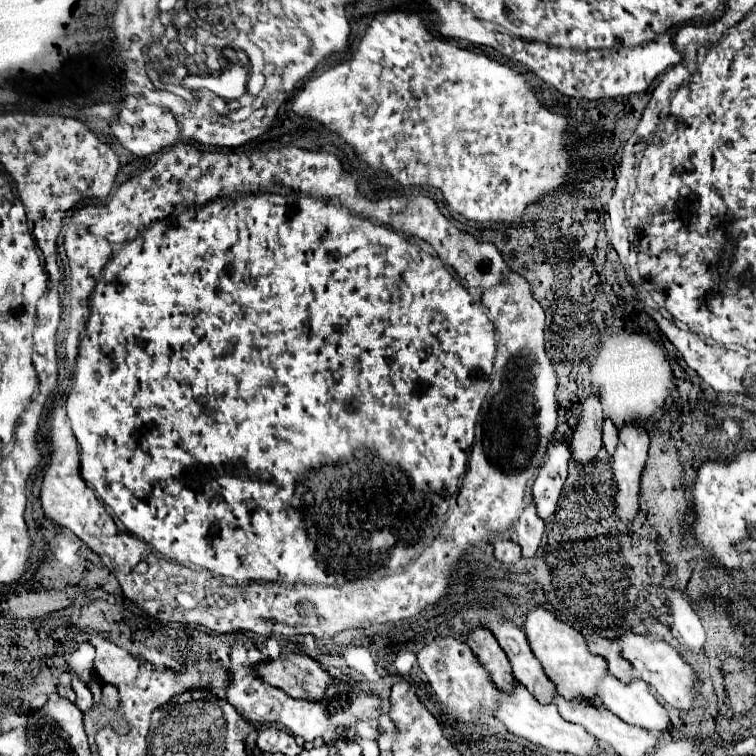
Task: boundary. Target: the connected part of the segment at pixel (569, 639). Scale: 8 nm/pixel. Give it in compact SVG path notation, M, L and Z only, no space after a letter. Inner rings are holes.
M533 605L527 611L523 629L529 639L529 647L533 655L543 665L547 677L557 685L557 691L565 699L583 697L587 701L595 701L595 683L599 681L599 677L607 673L607 663L605 659L589 653L585 637L579 631L575 631L571 625L559 621L555 613L543 605Z

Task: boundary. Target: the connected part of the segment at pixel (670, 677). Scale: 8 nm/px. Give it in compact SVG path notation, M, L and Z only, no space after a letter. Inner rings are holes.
M623 629L617 637L617 643L621 647L621 655L637 669L639 677L655 687L655 691L663 697L665 703L669 703L675 709L689 709L693 701L693 669L681 659L681 655L663 639L655 639L645 633L635 633L633 629Z

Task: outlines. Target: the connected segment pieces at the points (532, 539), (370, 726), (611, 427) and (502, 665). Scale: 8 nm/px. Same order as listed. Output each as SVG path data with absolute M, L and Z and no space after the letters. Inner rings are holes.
M533 503L521 513L519 521L515 523L515 527L511 529L509 537L513 541L517 541L523 549L523 557L533 557L539 543L541 543L541 537L543 537L543 519L537 515L537 507L533 507Z
M371 720L359 723L359 725L357 725L357 733L364 738L377 739L377 735L379 735L377 721Z
M605 419L605 423L603 423L603 445L605 445L605 449L607 449L609 453L615 451L617 433L619 433L619 431L617 431L615 423L613 423L611 419Z
M475 627L465 637L465 643L469 643L469 647L477 655L479 663L489 671L495 687L503 689L503 691L511 691L509 689L513 683L511 665L509 665L505 651L499 647L497 639L493 637L493 633L485 627Z

